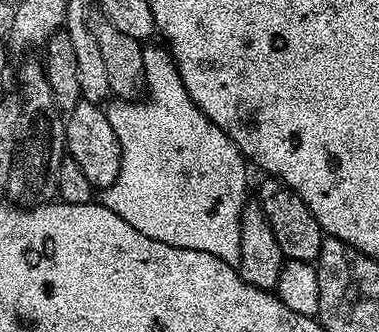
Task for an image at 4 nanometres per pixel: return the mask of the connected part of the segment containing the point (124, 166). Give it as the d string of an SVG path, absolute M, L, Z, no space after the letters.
M149 43L142 54L144 88L146 93L148 92L148 104L112 102L116 104L109 103L106 108L110 118L110 126L114 126L114 134L118 134L118 146L122 154L122 162L118 170L118 178L109 188L103 189L102 202L107 208L114 210L114 214L118 214L118 218L130 222L130 226L134 226L134 230L138 230L138 234L146 234L146 238L154 238L154 242L166 242L166 246L178 246L182 250L202 250L206 254L214 254L214 258L222 258L228 264L239 265L240 243L242 242L240 223L242 222L242 210L249 199L248 171L250 171L250 165L238 150L236 143L221 128L214 126L214 122L210 122L210 118L206 118L206 114L202 114L200 107L192 101L186 86L182 82L180 71L176 69L176 64L172 60L172 53L168 51L167 47L154 43Z

